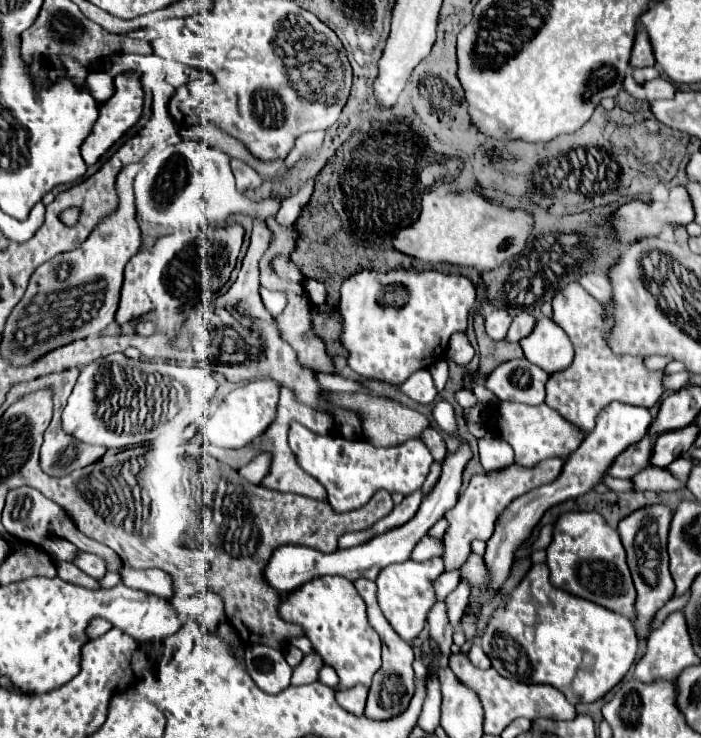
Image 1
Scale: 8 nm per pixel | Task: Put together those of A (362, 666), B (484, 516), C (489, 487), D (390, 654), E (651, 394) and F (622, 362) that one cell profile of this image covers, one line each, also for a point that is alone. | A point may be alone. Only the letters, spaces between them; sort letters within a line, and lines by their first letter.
A
B C
D
E F

